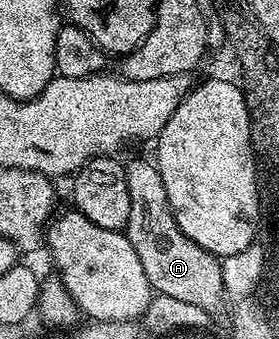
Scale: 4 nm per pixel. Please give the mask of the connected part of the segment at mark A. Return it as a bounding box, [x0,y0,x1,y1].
[125,157,225,309]

